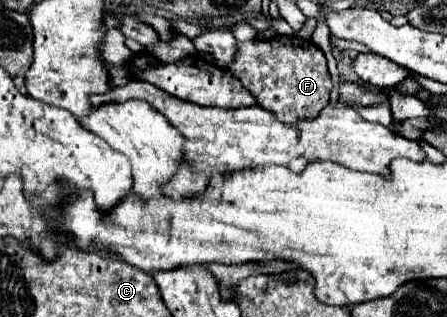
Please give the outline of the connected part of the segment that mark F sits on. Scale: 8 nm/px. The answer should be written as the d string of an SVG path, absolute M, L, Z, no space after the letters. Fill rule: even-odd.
M281 37L239 43L235 59L227 69L257 97L263 109L273 111L277 119L283 119L285 123L319 115L319 111L329 103L329 93L333 89L323 51L315 45L303 47L295 41L283 43Z

